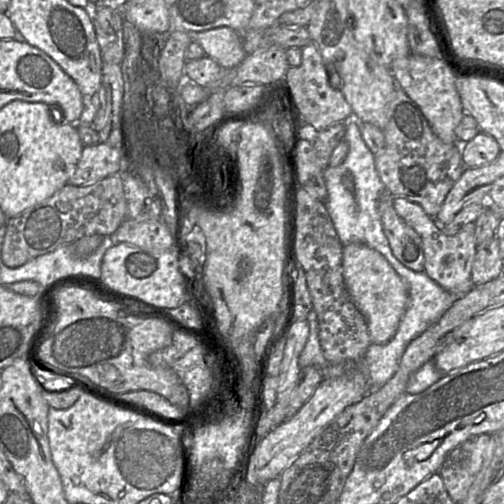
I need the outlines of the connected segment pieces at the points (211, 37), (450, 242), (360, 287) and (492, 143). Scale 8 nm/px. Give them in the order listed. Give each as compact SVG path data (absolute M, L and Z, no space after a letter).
M229 27L188 33L191 41L201 45L205 54L223 69L237 67L246 57L242 35Z
M394 197L393 207L397 214L421 237L424 251L424 272L427 276L455 297L468 293L473 287L471 271L477 251L475 223L467 224L460 233L454 236L448 236L420 205L401 197Z
M364 244L343 246L343 277L357 310L365 318L372 344L387 343L396 333L408 303L408 287L386 258Z
M480 131L473 139L461 145L461 156L466 168L480 167L494 161L501 153L498 142Z

